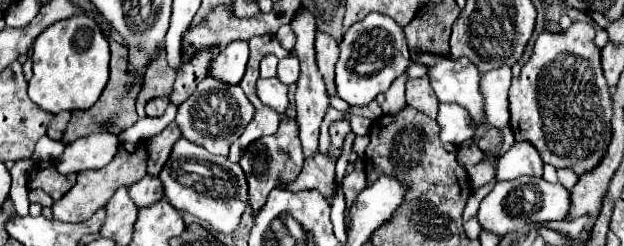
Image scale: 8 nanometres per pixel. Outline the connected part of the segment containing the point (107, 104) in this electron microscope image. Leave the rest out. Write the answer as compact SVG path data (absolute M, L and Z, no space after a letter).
M103 29L103 33L105 33L105 37L107 37L107 41L111 45L111 73L109 73L109 81L107 81L99 101L91 109L87 109L87 111L73 111L71 113L71 121L67 123L67 127L63 131L63 137L61 137L63 143L71 143L71 141L75 141L79 137L87 137L91 133L101 133L105 125L111 125L111 127L107 127L109 133L119 135L123 129L131 127L137 121L135 101L137 101L137 95L139 95L141 87L143 87L143 79L129 75L129 71L127 71L127 49L121 47L119 43L115 43L107 29Z

